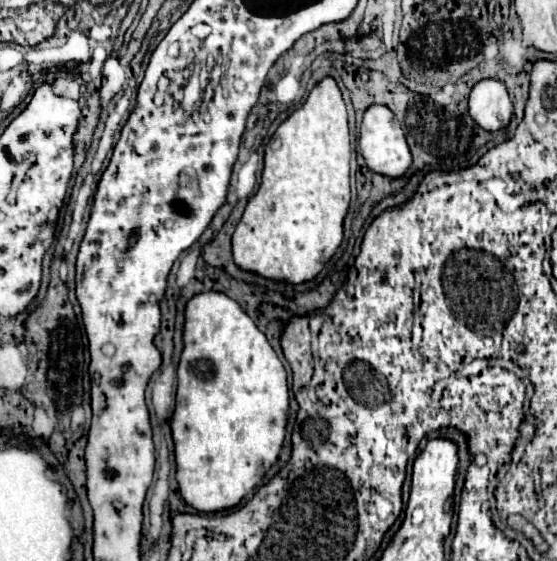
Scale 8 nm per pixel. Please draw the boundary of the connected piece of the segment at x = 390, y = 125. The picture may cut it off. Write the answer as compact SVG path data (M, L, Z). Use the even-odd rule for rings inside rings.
M373 104L361 122L361 136L359 136L359 152L367 164L369 170L387 176L387 178L401 178L411 168L411 152L405 142L405 134L395 118L395 114L381 104Z

